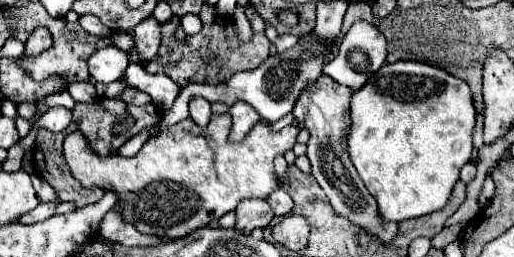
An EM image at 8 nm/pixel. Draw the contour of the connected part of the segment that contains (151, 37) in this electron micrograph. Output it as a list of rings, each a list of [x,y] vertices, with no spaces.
[[[153,16],[141,20],[135,28],[135,44],[137,44],[137,50],[141,52],[143,64],[157,54],[159,42],[161,42],[161,24]]]

